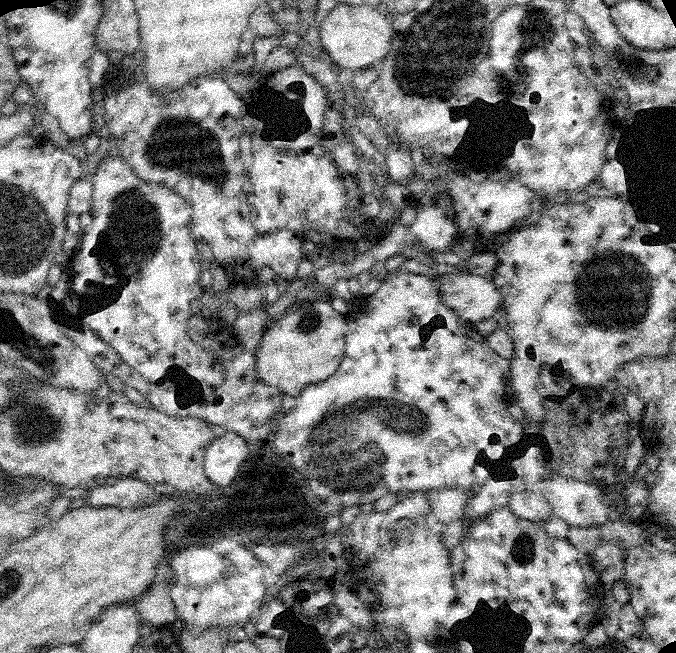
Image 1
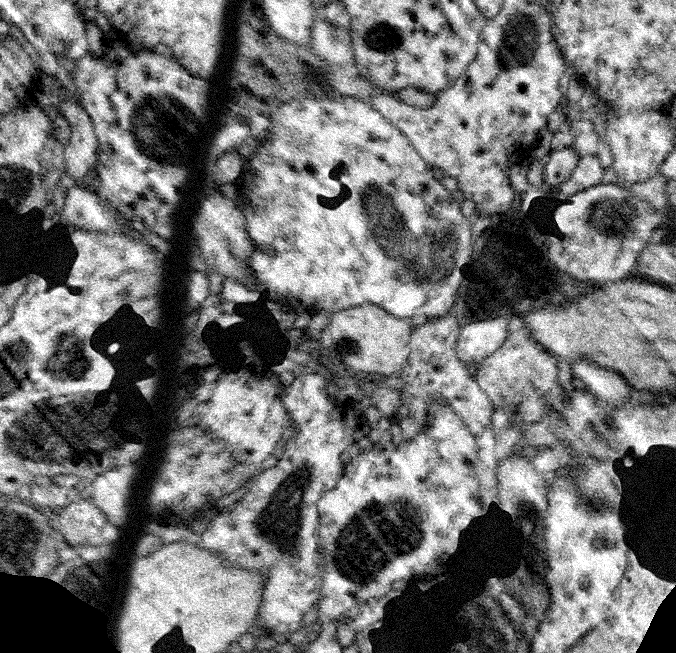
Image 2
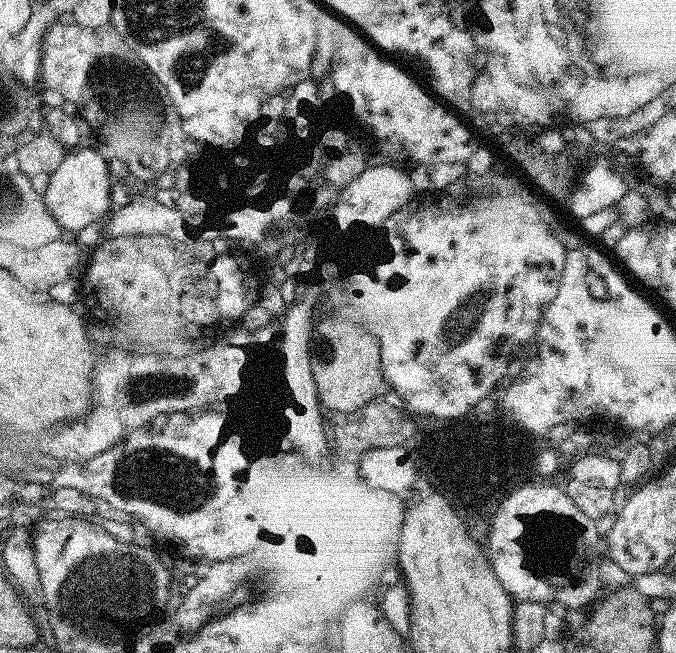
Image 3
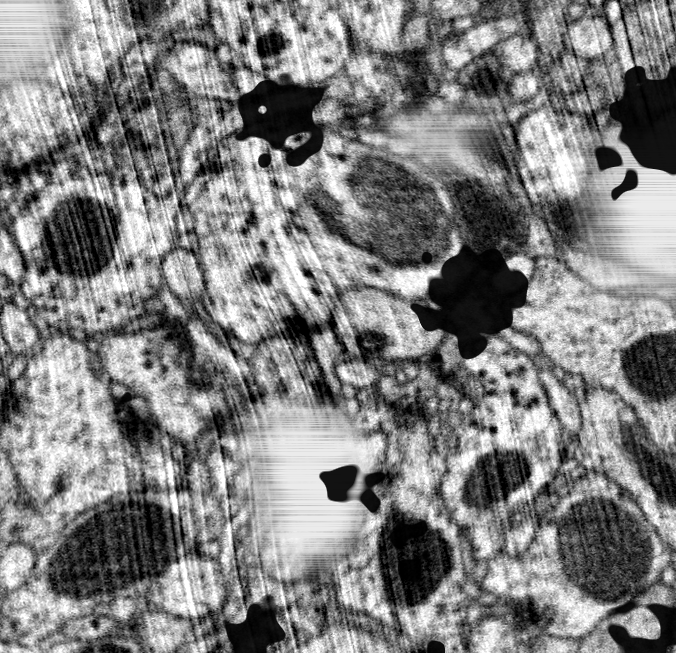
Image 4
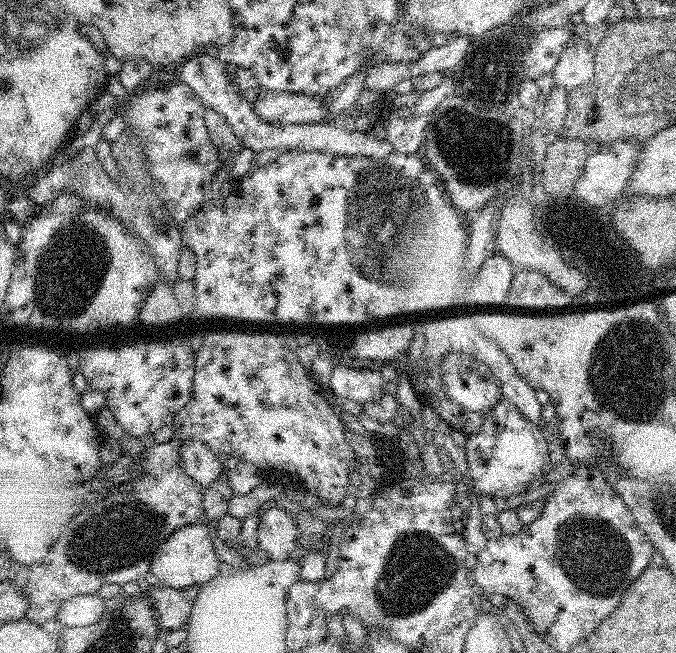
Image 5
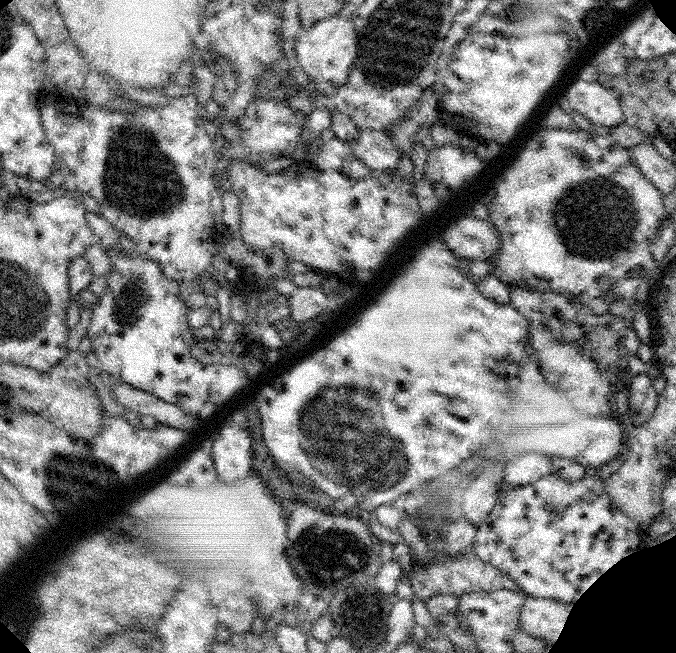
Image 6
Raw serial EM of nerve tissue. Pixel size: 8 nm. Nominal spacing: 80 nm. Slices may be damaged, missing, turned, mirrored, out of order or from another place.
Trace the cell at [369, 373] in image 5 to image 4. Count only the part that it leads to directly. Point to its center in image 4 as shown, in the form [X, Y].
[361, 376]

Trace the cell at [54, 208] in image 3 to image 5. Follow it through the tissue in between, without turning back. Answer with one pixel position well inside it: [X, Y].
[190, 557]

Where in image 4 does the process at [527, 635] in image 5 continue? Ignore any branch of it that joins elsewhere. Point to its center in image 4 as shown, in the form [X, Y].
[546, 648]

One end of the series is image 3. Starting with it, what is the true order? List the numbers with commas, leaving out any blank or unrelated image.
3, 2, 1, 4, 6, 5

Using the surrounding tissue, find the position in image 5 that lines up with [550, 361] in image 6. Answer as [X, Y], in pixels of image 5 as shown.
[191, 173]

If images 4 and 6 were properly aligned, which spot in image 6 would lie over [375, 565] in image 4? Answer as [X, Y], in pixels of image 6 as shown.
[176, 164]

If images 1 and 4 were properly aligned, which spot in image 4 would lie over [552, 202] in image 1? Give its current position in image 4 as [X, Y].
[94, 340]

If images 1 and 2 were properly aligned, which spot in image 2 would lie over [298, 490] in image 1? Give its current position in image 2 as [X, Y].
[480, 259]

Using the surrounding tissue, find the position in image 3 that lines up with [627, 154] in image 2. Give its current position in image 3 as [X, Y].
[625, 529]

